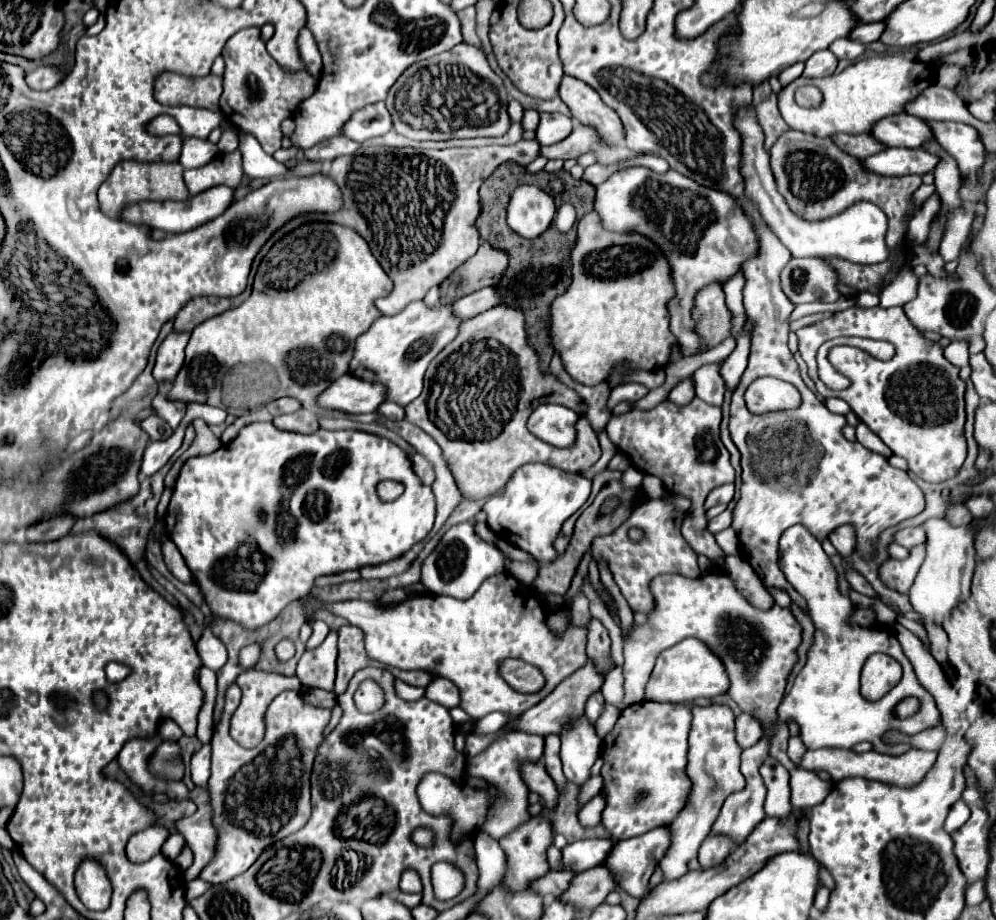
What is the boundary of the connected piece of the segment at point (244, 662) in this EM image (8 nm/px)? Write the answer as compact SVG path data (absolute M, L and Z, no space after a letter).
M250 644L250 646L246 646L246 648L242 648L240 650L240 666L246 670L246 668L252 668L254 664L256 664L256 660L258 660L258 656L260 656L260 644Z

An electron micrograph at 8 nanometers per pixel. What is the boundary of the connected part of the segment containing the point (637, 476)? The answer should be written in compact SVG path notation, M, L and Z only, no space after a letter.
M630 466L623 472L621 482L625 488L640 487L643 477L644 472Z

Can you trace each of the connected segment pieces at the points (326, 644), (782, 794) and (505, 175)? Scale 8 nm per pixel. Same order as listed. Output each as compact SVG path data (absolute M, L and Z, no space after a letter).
M330 632L322 642L322 652L304 652L296 666L296 676L304 686L332 690L336 678L336 632Z
M766 756L766 760L760 766L760 776L768 788L766 796L766 816L774 818L786 818L792 812L792 804L788 800L790 788L788 788L788 770L772 756Z
M504 162L502 166L496 168L496 172L482 184L480 188L480 204L482 204L482 212L476 220L476 228L480 232L480 238L490 242L494 248L502 248L510 254L512 258L512 250L516 246L520 246L520 236L506 224L506 208L508 208L508 198L510 194L522 186L522 184L534 184L534 186L540 186L540 188L546 188L546 182L550 180L550 174L546 172L538 172L538 174L530 174L526 172L526 168L518 166L516 162Z

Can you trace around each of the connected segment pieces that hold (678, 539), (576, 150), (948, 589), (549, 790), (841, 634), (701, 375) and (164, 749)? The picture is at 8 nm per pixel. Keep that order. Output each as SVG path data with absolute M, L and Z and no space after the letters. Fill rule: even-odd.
M658 498L658 500L646 500L640 504L640 508L612 534L608 536L596 536L592 540L592 558L596 564L606 562L608 570L614 576L614 582L618 584L622 596L630 604L632 612L652 612L654 596L650 592L652 578L660 574L680 574L686 578L698 578L698 554L686 544L686 540L680 534L684 514L676 510L670 498ZM630 528L640 528L644 532L644 538L634 542L628 536Z
M578 124L566 140L552 144L552 146L542 146L540 154L546 156L546 158L568 160L568 158L578 158L586 152L592 152L594 146L600 146L600 144L602 144L602 138L594 128Z
M928 520L924 524L924 530L928 532L928 544L926 544L926 558L920 566L920 572L910 588L910 602L914 606L914 610L922 616L922 624L934 620L936 624L942 624L946 616L950 616L950 610L958 604L964 602L970 596L970 580L974 574L974 526L966 524L966 526L952 526L948 520Z
M542 758L538 762L522 762L520 776L528 784L530 792L540 794L544 808L554 810L558 806L558 788L554 784L554 780L548 776Z
M804 526L788 528L779 540L780 569L790 584L806 598L810 618L814 622L814 642L806 654L806 666L796 676L790 694L778 706L778 716L782 722L796 720L800 726L800 738L808 750L818 748L852 748L858 742L870 742L880 754L904 754L912 746L896 744L886 746L882 742L882 734L886 730L900 730L908 736L914 736L922 730L938 726L940 718L936 712L936 702L924 688L920 688L916 674L912 672L910 660L904 656L900 642L896 640L894 630L890 628L868 628L858 626L850 618L854 614L854 604L848 596L838 590L838 574L822 550L820 542ZM874 652L884 652L900 662L904 676L900 682L878 702L868 702L860 694L860 672L866 658ZM904 698L918 698L920 708L910 718L894 716L894 708Z
M704 364L694 374L696 396L712 406L722 406L722 396L726 390L724 378L720 376L720 364Z
M164 740L150 760L152 772L164 778L182 778L184 776L184 762L180 756L180 746L176 740Z

